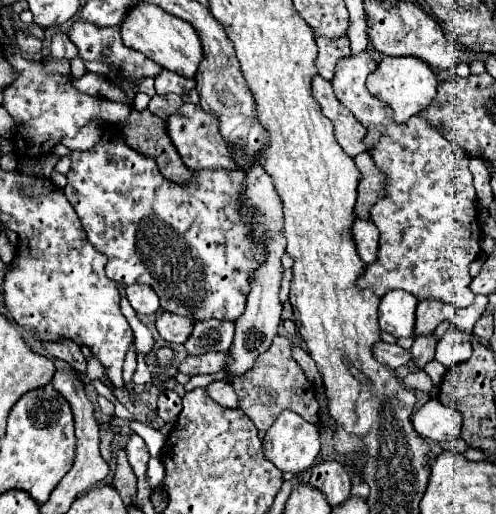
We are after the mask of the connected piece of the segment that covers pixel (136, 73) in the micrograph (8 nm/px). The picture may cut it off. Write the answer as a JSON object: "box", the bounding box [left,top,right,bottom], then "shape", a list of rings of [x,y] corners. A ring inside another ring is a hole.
{"box":[68,19,162,103],"shape":[[[76,19],[72,23],[70,31],[68,31],[68,37],[78,47],[78,55],[84,61],[98,61],[98,63],[112,65],[112,69],[108,71],[108,83],[120,87],[126,93],[126,103],[130,103],[134,99],[134,95],[138,93],[136,85],[138,85],[140,79],[144,79],[144,77],[156,77],[162,71],[162,67],[156,65],[154,61],[150,61],[146,55],[142,55],[142,53],[138,53],[138,51],[134,51],[134,49],[130,49],[130,47],[126,47],[122,43],[120,25],[118,27],[100,27],[100,25],[88,23],[84,19]]]}

